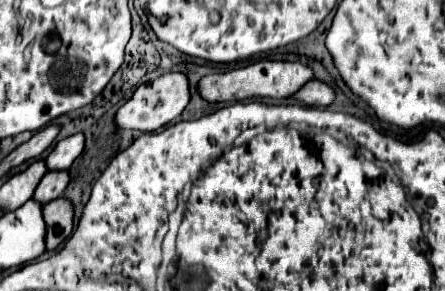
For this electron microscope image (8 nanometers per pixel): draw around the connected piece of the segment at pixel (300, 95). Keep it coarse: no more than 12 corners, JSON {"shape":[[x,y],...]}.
{"shape":[[309,80],[291,98],[305,106],[327,106],[335,92]]}

